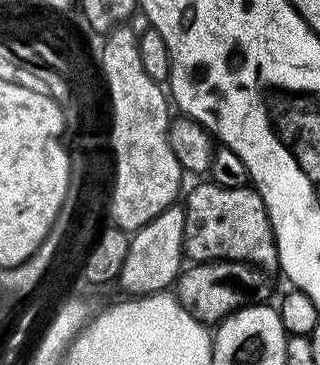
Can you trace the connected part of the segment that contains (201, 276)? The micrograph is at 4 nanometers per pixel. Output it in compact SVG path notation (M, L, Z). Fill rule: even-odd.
M216 259L213 263L194 263L187 266L176 280L176 298L196 321L217 325L241 307L253 307L267 302L271 276L244 261Z

